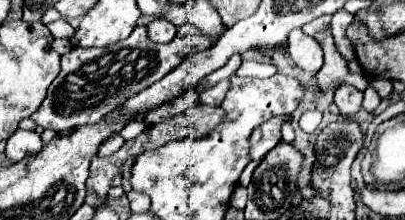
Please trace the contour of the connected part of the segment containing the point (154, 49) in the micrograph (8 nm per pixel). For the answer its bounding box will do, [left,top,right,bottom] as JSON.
[32,27,220,133]

